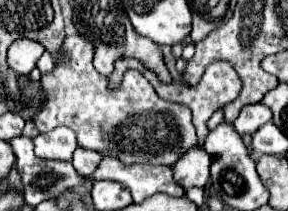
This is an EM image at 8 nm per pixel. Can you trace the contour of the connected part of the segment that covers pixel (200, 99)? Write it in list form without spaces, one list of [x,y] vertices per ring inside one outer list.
[[[118,59],[118,61],[114,63],[114,71],[108,75],[108,87],[110,87],[110,89],[116,89],[116,87],[122,83],[122,77],[124,77],[124,73],[126,73],[128,69],[140,71],[140,73],[152,83],[152,87],[156,89],[156,93],[158,93],[162,99],[190,107],[192,117],[194,117],[194,127],[196,127],[196,135],[198,135],[198,145],[200,145],[200,147],[204,145],[204,139],[206,139],[206,135],[210,133],[206,121],[212,117],[212,113],[214,113],[216,109],[220,109],[220,107],[224,107],[226,103],[234,101],[234,99],[238,97],[240,89],[242,89],[242,81],[240,81],[238,73],[234,71],[232,63],[228,63],[228,61],[212,61],[212,63],[206,67],[204,77],[202,77],[202,81],[200,81],[198,85],[186,85],[186,83],[176,81],[176,79],[172,79],[170,83],[162,83],[162,81],[158,79],[158,75],[156,75],[154,71],[150,71],[148,67],[144,67],[138,59]]]

